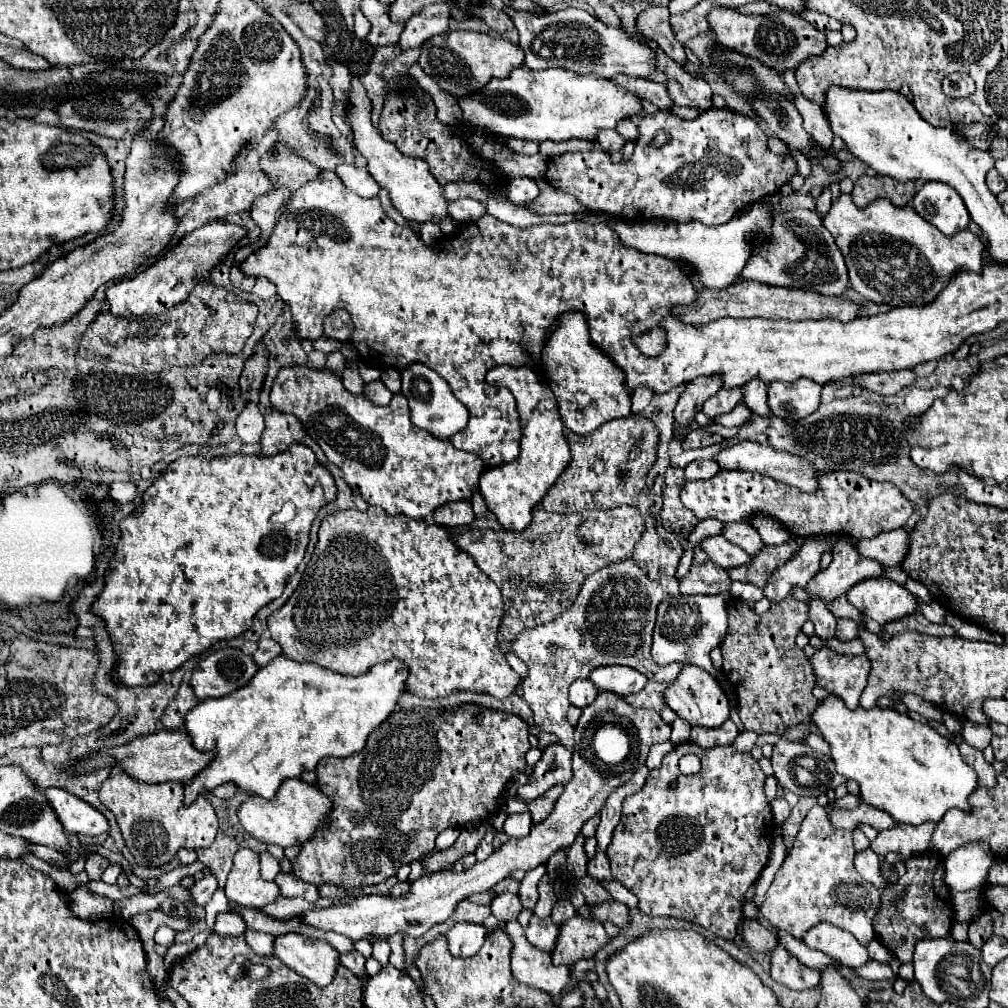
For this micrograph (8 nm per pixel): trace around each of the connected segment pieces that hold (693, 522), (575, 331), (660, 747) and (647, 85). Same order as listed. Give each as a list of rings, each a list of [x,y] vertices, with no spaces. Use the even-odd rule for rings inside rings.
[[[683,484],[663,486],[663,510],[661,510],[661,520],[665,530],[669,532],[693,532],[697,526],[697,516],[683,506],[681,502],[681,488]]]
[[[569,312],[559,318],[557,330],[545,344],[543,364],[545,378],[559,402],[563,424],[575,434],[589,434],[609,420],[631,414],[631,394],[625,390],[623,374],[589,342],[589,328],[581,312]]]
[[[667,740],[667,742],[661,742],[661,744],[655,744],[655,748],[651,748],[651,752],[649,752],[649,756],[647,756],[647,762],[645,762],[645,766],[647,766],[649,770],[653,770],[653,768],[659,768],[659,766],[661,766],[661,760],[663,760],[663,756],[665,756],[667,752],[671,752],[671,748],[673,748],[673,742],[671,742],[671,740]]]
[[[623,74],[613,78],[613,80],[623,82],[623,86],[629,86],[629,90],[633,90],[633,94],[641,94],[645,100],[653,102],[659,110],[671,110],[675,106],[663,84],[655,84],[655,82],[645,80],[645,78],[629,78]]]

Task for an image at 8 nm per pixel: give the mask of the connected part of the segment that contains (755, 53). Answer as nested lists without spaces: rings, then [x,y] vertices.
[[[717,6],[709,14],[711,30],[715,32],[721,46],[737,50],[741,54],[749,54],[751,58],[761,60],[765,66],[783,74],[785,70],[797,70],[811,56],[821,56],[827,48],[825,34],[811,26],[801,16],[789,14],[785,10],[773,10],[771,14],[741,14],[731,8]]]

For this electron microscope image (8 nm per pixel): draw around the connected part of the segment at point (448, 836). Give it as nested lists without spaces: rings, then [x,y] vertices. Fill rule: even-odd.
[[[447,828],[447,832],[441,832],[437,836],[437,850],[447,850],[449,846],[455,844],[455,840],[459,838],[459,828]]]

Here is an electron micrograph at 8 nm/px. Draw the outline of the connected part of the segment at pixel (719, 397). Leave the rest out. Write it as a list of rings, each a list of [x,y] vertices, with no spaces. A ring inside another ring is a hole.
[[[719,390],[713,398],[709,398],[709,402],[705,402],[703,412],[715,418],[731,412],[741,400],[743,400],[743,390]]]

